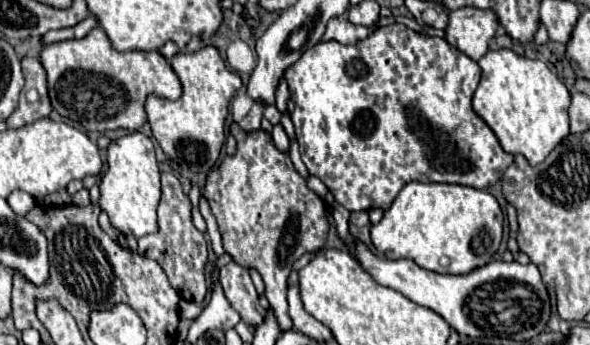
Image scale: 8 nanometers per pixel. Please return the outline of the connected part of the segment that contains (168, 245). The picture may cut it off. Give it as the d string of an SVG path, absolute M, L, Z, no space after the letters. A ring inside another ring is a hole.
M163 172L161 174L161 184L163 184L163 196L159 204L159 232L145 236L137 244L137 254L155 260L167 274L169 284L177 294L189 302L203 304L207 296L207 284L205 284L205 264L207 264L207 240L205 234L199 232L193 226L191 220L191 200L183 192L181 182L171 174Z

